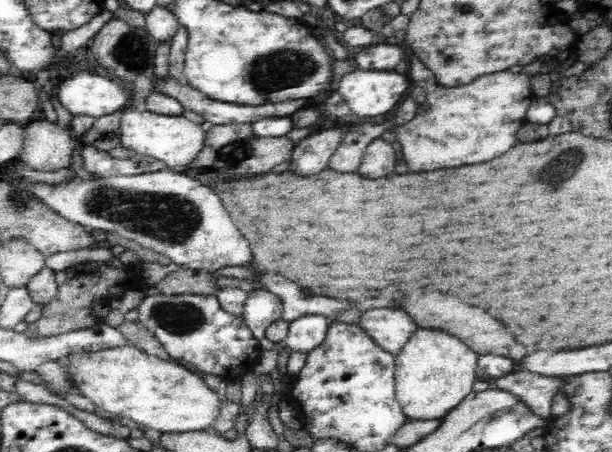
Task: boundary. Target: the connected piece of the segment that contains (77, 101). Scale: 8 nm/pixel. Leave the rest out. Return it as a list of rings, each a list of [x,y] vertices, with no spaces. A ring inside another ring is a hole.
[[[78,71],[62,81],[57,98],[72,116],[86,114],[98,118],[123,109],[126,93],[101,73]]]

